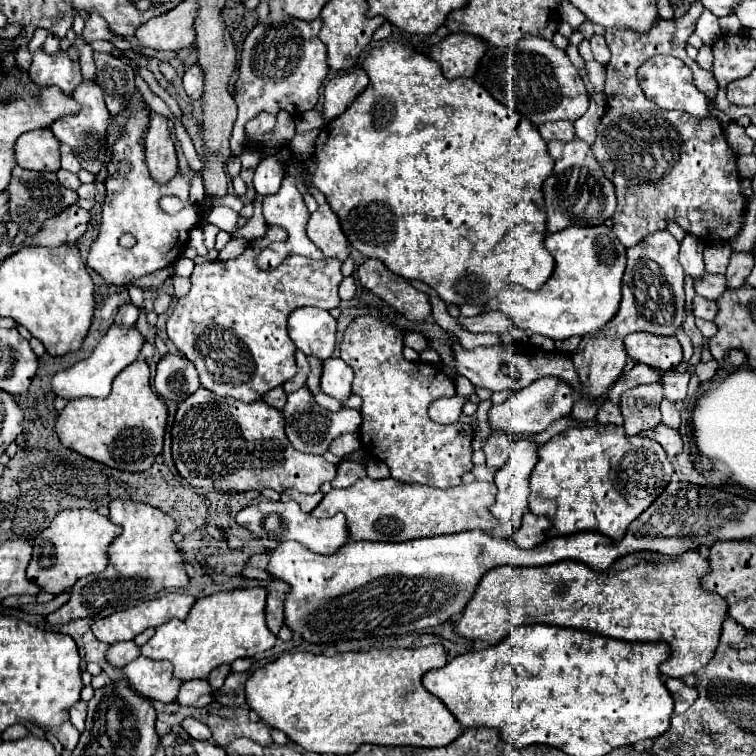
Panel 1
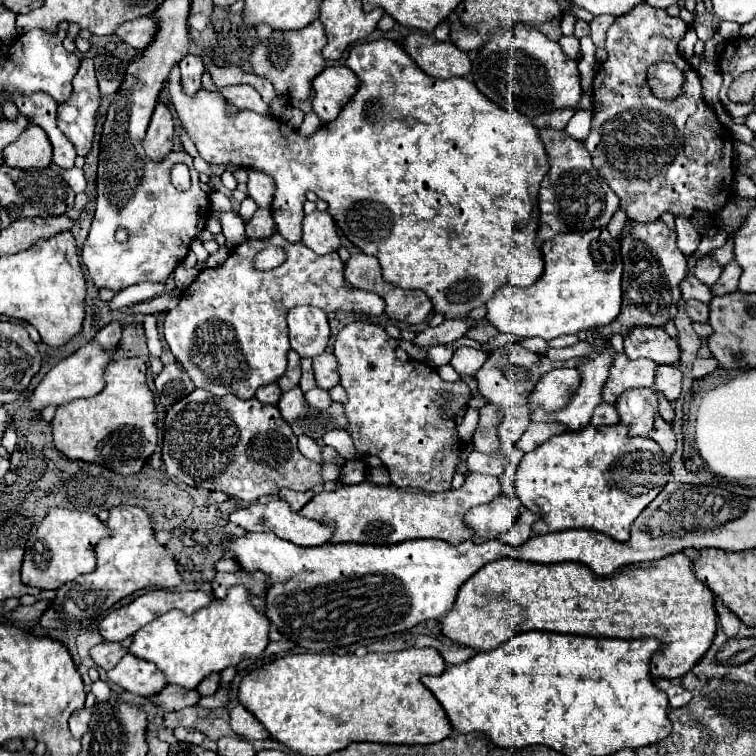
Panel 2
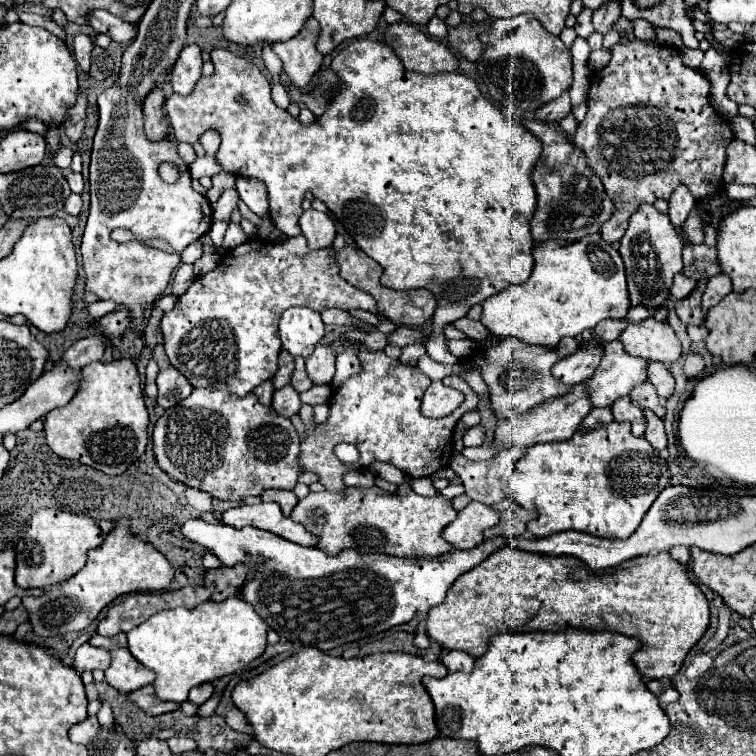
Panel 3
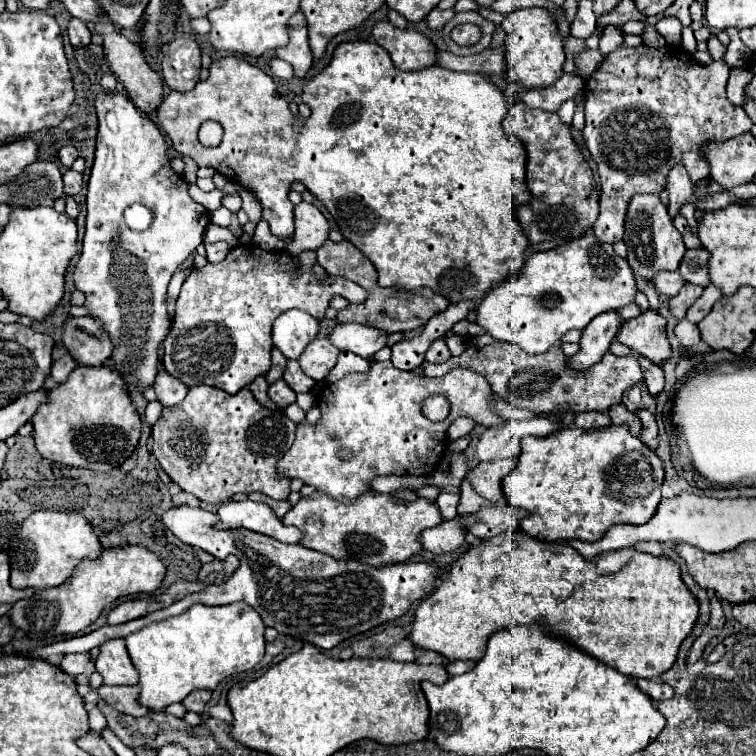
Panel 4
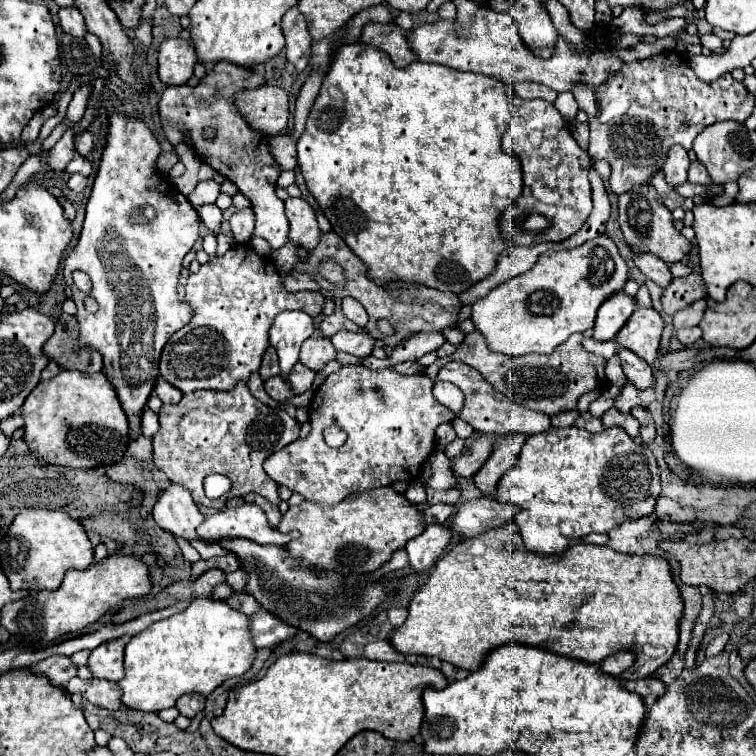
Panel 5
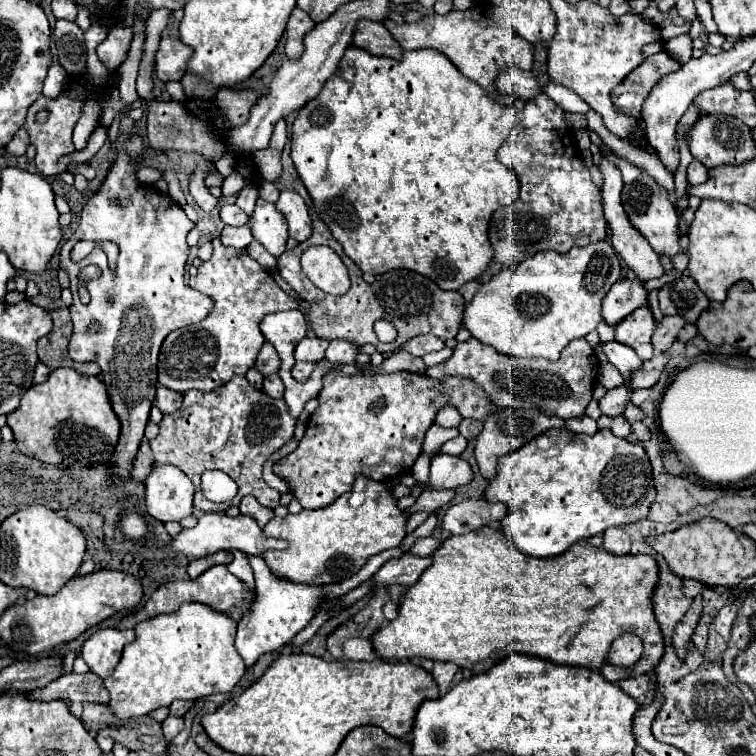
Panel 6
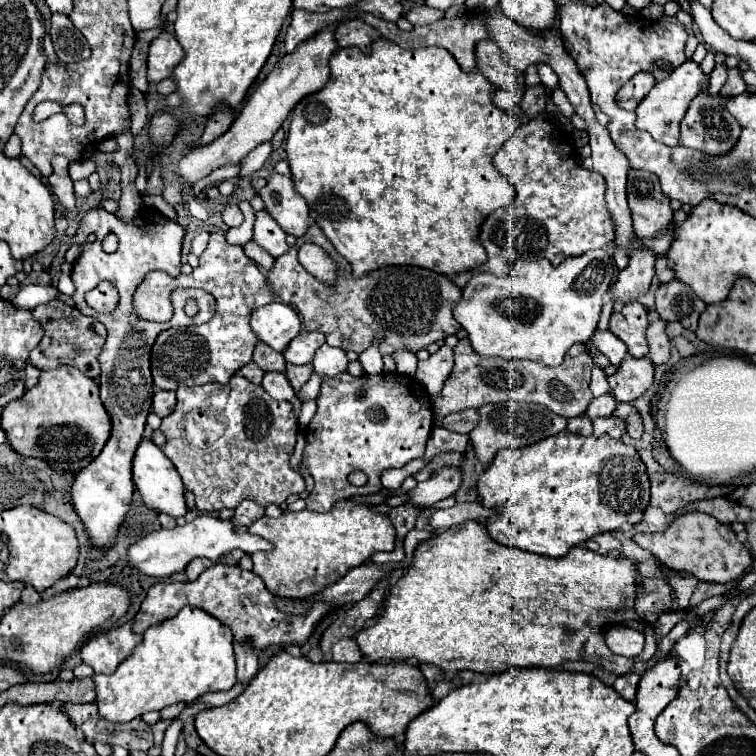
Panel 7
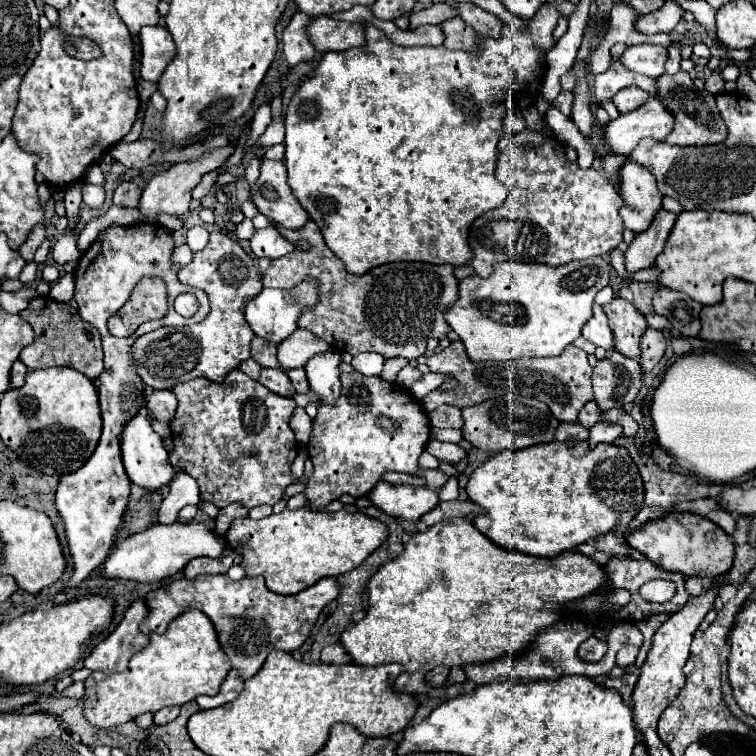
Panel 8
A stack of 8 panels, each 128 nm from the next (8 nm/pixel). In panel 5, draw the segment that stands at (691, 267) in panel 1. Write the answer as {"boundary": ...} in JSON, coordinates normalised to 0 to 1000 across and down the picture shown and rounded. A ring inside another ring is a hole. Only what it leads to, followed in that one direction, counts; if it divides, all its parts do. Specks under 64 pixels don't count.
{"boundary":[[[889,193],[884,198],[884,209],[878,214],[878,233],[881,233],[881,241],[886,246],[897,246],[897,243],[905,243],[907,241],[907,228],[910,228],[910,220],[913,220],[913,212],[910,212],[910,204],[902,193]]]}

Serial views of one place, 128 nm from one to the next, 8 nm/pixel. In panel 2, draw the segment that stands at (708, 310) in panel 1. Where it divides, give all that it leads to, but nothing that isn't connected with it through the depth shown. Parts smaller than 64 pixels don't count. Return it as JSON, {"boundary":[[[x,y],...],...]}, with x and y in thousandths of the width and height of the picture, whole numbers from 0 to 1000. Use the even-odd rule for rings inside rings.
{"boundary":[[[913,397],[905,402],[905,410],[915,426],[929,426],[929,429],[937,426],[937,402],[923,399],[923,397]]]}

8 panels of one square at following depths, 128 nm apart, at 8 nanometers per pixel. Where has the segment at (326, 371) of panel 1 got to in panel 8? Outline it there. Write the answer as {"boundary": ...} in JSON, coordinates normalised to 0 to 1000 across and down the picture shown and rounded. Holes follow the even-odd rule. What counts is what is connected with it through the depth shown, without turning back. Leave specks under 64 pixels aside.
{"boundary":[[[394,434],[386,444],[381,444],[378,450],[370,452],[368,458],[368,479],[376,489],[386,489],[386,487],[397,487],[405,484],[405,479],[418,471],[418,468],[429,468],[429,463],[434,463],[437,458],[418,447],[413,439]]]}

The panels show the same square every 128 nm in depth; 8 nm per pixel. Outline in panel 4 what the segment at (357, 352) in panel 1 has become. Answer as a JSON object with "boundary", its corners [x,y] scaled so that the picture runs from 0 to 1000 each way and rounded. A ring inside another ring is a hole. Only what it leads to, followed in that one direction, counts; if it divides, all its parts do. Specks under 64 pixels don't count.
{"boundary":[[[495,479],[489,492],[458,495],[423,519],[418,529],[426,545],[423,558],[418,563],[394,561],[392,582],[368,608],[365,622],[378,632],[397,632],[405,643],[415,643],[447,664],[492,651],[489,638],[497,630],[566,630],[587,603],[590,569],[606,550],[619,550],[643,566],[669,558],[651,542],[651,521],[646,503],[622,487],[606,484],[582,500],[566,500],[526,489],[519,479]],[[574,521],[595,529],[595,548],[585,558],[571,558],[558,545],[561,532]],[[450,595],[463,595],[466,606],[452,608]]]}

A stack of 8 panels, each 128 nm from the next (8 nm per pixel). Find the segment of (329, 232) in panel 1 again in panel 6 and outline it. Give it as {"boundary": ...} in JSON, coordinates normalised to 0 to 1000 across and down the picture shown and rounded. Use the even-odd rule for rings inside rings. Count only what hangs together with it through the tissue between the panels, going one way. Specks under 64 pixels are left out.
{"boundary":[[[373,251],[365,275],[368,280],[376,283],[378,294],[384,296],[381,304],[392,320],[405,317],[413,310],[413,291],[407,283],[407,272],[392,251]]]}

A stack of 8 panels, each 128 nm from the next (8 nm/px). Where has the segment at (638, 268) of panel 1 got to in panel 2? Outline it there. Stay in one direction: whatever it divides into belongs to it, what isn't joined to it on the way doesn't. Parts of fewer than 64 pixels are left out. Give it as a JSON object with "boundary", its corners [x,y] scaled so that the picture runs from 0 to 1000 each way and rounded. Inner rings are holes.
{"boundary":[[[876,291],[841,296],[833,310],[820,317],[820,333],[825,344],[823,365],[823,413],[815,426],[796,431],[796,444],[812,439],[828,439],[833,431],[878,431],[881,423],[894,418],[899,397],[899,370],[907,365],[907,339],[894,325],[894,310]],[[802,463],[794,471],[780,468],[775,479],[765,481],[765,487],[770,492],[770,505],[767,505],[765,516],[757,521],[754,532],[735,545],[722,545],[720,540],[706,542],[704,558],[743,561],[751,571],[762,571],[762,569],[778,563],[786,540],[796,532],[794,516],[804,500],[807,471]]]}

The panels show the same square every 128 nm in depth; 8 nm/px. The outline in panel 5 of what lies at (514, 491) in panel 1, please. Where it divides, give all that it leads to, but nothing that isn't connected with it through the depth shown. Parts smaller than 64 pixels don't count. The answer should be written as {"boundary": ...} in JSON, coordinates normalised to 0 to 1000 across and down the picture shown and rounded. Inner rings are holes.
{"boundary":[[[566,693],[556,709],[545,712],[537,720],[540,749],[553,759],[563,759],[571,751],[571,746],[585,735],[593,717],[595,717],[595,701],[590,696]]]}

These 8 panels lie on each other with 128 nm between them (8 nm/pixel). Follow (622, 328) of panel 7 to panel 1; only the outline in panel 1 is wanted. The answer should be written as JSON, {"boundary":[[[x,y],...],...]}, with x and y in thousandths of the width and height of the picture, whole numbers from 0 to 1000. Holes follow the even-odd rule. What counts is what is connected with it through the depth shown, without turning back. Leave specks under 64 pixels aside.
{"boundary":[[[839,439],[825,450],[825,458],[833,474],[870,489],[889,489],[902,479],[902,460],[892,444]]]}

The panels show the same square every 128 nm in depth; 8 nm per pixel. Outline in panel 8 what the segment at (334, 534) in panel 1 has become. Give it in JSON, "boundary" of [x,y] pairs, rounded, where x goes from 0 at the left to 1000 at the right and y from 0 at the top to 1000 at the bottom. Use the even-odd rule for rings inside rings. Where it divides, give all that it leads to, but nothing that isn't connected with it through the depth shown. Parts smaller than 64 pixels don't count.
{"boundary":[[[204,693],[196,701],[169,709],[161,717],[151,720],[143,738],[132,749],[132,759],[138,765],[159,765],[159,767],[177,767],[177,770],[212,770],[214,765],[230,762],[238,757],[246,743],[262,735],[288,738],[296,730],[296,722],[288,717],[286,706],[272,698],[270,693]]]}

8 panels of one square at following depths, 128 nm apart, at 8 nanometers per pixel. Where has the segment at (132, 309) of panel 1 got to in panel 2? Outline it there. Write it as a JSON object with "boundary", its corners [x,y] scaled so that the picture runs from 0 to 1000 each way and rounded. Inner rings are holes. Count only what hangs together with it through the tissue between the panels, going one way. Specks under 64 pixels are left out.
{"boundary":[[[148,426],[143,431],[138,431],[127,444],[124,444],[124,452],[130,452],[132,458],[138,458],[138,466],[146,466],[148,460],[153,460],[153,455],[159,452],[159,442],[161,442],[161,434],[156,426]]]}

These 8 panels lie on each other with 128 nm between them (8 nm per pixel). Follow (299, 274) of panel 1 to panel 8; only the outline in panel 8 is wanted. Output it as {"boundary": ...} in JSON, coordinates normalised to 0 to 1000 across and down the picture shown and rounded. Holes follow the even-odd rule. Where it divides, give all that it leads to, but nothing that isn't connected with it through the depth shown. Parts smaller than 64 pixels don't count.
{"boundary":[[[280,307],[278,310],[278,320],[272,323],[270,331],[257,333],[254,336],[254,347],[246,349],[241,357],[235,357],[235,370],[241,376],[265,381],[275,389],[278,397],[278,413],[275,418],[254,431],[243,431],[241,437],[233,434],[209,434],[204,439],[196,439],[190,444],[185,444],[175,460],[172,460],[172,474],[175,481],[180,487],[180,495],[185,497],[185,503],[206,516],[217,516],[217,513],[228,513],[233,508],[257,503],[262,497],[275,500],[280,505],[294,505],[299,500],[299,495],[307,487],[315,487],[315,481],[325,474],[331,474],[331,450],[336,447],[328,426],[323,423],[323,405],[331,399],[333,392],[339,392],[347,384],[347,368],[336,352],[336,344],[320,331],[320,325],[310,317],[304,317],[299,310],[291,307]]]}

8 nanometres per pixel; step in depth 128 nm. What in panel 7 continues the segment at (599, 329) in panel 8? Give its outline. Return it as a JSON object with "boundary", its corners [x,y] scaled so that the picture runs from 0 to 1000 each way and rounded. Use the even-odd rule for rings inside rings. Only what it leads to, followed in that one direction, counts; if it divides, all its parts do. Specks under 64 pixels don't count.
{"boundary":[[[788,434],[788,439],[783,442],[783,455],[786,455],[799,471],[804,471],[812,484],[817,484],[817,481],[825,476],[825,471],[831,471],[831,463],[828,463],[825,452],[820,452],[820,450],[817,450],[810,439],[804,439],[804,437],[791,437],[791,434]]]}

